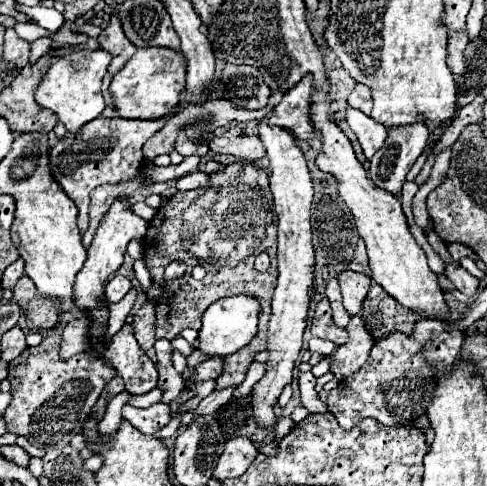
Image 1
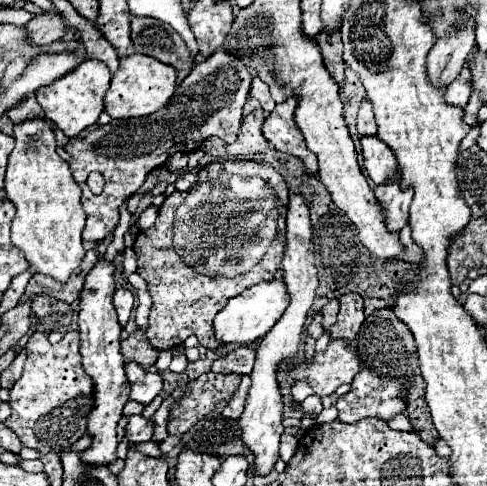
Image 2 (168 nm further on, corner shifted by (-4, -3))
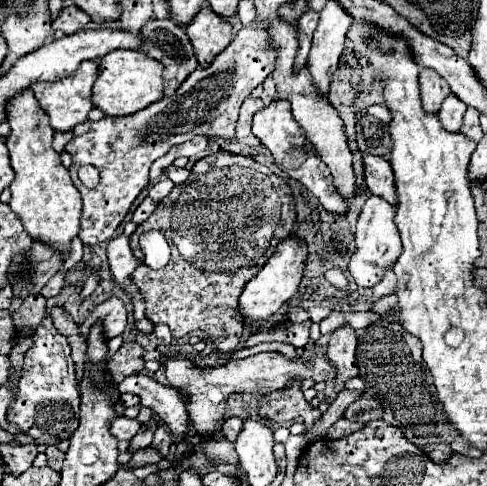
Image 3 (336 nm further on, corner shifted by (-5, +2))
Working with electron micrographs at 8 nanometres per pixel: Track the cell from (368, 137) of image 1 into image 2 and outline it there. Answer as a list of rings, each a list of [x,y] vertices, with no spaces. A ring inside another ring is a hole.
[[[360,137],[362,155],[364,155],[364,169],[374,185],[388,183],[396,175],[396,159],[392,149],[382,143],[378,137]]]

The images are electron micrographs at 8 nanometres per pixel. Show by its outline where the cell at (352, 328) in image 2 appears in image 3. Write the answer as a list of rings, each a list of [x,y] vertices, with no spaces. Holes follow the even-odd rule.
[[[343,324],[333,330],[329,344],[327,344],[327,358],[337,368],[337,380],[335,380],[337,392],[343,388],[345,380],[359,374],[357,360],[355,360],[355,348],[357,348],[357,336],[349,324]]]

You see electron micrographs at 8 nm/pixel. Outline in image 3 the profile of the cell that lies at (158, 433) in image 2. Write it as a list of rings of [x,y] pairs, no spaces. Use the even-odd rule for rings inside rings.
[[[151,418],[151,420],[149,420],[147,424],[143,424],[143,426],[141,426],[141,430],[133,436],[129,450],[131,450],[131,452],[137,452],[139,448],[149,446],[149,444],[151,444],[151,440],[153,440],[155,430],[157,430],[157,420],[155,420],[155,418]]]

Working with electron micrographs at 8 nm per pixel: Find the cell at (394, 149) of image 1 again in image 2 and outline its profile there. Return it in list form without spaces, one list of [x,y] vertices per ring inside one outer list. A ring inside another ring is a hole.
[[[396,177],[396,181],[392,181],[392,183],[378,185],[374,189],[374,197],[384,207],[386,227],[392,233],[400,233],[404,229],[406,221],[408,221],[408,207],[410,207],[410,201],[412,201],[412,191],[410,189],[402,191],[398,177]]]

